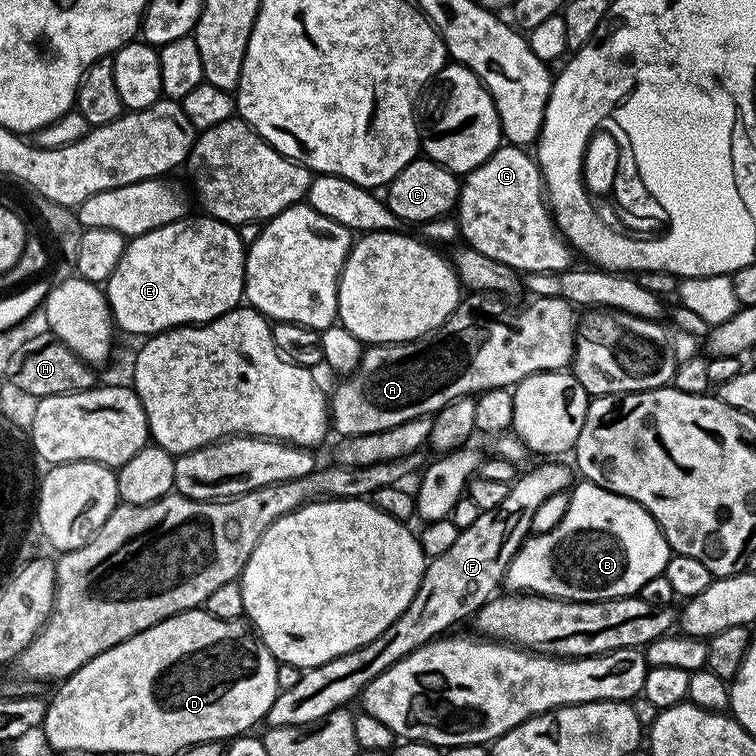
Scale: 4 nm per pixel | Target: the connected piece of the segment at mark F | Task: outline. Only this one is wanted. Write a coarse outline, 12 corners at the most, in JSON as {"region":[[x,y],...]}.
{"region":[[564,462],[517,475],[498,507],[427,561],[374,642],[301,671],[267,727],[351,705],[394,662],[469,619],[505,583]]}

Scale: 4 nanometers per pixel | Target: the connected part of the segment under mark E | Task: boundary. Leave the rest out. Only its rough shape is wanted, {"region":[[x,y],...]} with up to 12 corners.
{"region":[[199,215],[125,243],[106,281],[147,338],[241,303],[245,241]]}

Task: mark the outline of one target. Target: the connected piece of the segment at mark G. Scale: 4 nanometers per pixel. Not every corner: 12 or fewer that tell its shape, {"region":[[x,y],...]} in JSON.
{"region":[[533,153],[463,177],[463,243],[517,274],[570,268]]}

